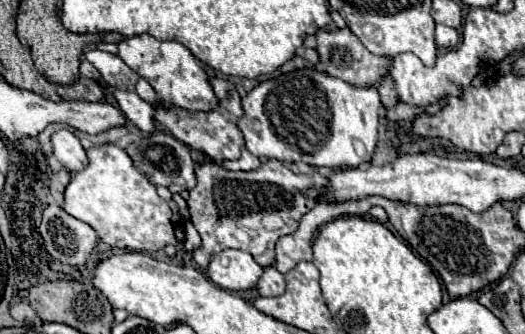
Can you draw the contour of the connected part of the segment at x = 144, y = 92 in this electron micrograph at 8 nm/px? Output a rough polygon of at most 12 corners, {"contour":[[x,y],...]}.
{"contour":[[139,79],[135,85],[137,93],[143,101],[153,103],[157,99],[145,79]]}

